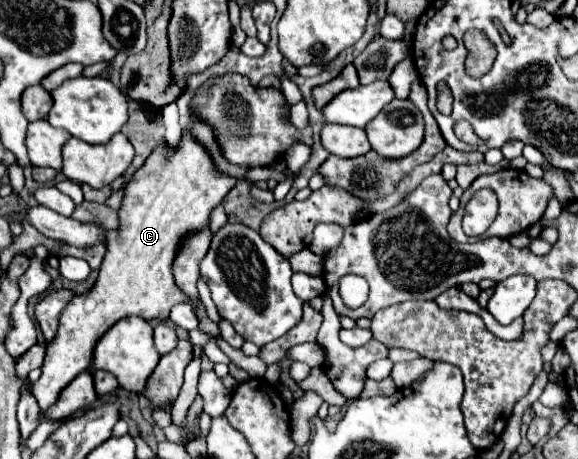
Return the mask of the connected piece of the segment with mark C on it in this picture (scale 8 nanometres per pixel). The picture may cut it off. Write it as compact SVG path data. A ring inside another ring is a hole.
M190 134L182 136L170 160L166 160L166 150L164 142L158 144L156 152L128 182L122 208L118 210L120 230L108 234L108 252L94 288L74 296L60 314L58 332L42 364L42 376L28 386L40 412L54 406L68 382L90 368L96 342L118 320L128 316L166 320L174 304L188 300L176 288L172 276L178 240L188 232L198 232L200 226L208 226L212 208L224 200L238 180L218 174L208 152Z

